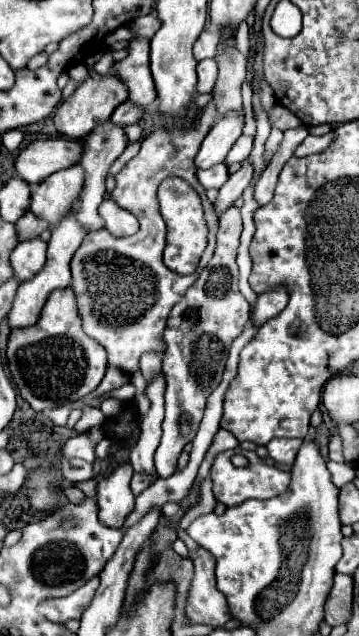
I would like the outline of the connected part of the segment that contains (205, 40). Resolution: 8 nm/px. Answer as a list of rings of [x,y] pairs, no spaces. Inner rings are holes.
[[[211,29],[203,31],[201,37],[195,43],[195,49],[193,49],[195,59],[197,61],[213,59],[217,55],[217,45],[219,45],[219,33],[217,31],[211,31]]]

